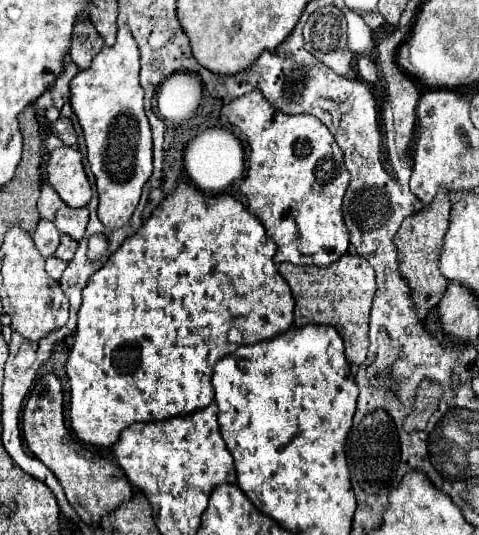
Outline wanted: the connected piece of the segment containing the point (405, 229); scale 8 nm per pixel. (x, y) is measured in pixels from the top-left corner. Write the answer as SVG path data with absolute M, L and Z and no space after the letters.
M438 192L438 196L428 206L424 206L420 212L408 216L402 222L398 234L394 236L394 244L396 244L398 256L400 256L400 272L410 282L414 304L416 304L420 318L426 318L428 308L432 308L440 302L440 298L444 296L446 286L448 286L448 280L438 270L438 254L440 254L442 238L448 228L448 218L450 218L450 192Z

